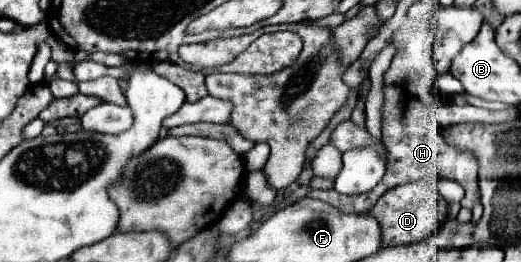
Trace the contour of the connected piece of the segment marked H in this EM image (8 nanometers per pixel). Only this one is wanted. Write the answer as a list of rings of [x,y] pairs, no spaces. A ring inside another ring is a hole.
[[[404,84],[398,86],[384,86],[384,106],[382,106],[382,140],[388,150],[388,162],[386,162],[386,176],[366,194],[356,194],[356,196],[342,196],[336,190],[312,190],[308,196],[314,199],[324,200],[328,204],[334,204],[342,212],[362,212],[366,214],[376,200],[390,188],[406,182],[414,182],[420,178],[452,178],[456,180],[464,190],[466,190],[466,200],[462,200],[462,206],[472,208],[474,196],[478,192],[478,162],[472,152],[468,150],[458,150],[450,146],[444,138],[444,124],[416,124],[416,118],[406,116],[412,108],[416,108],[418,102],[408,94]],[[440,166],[450,166],[450,168],[440,168]]]

